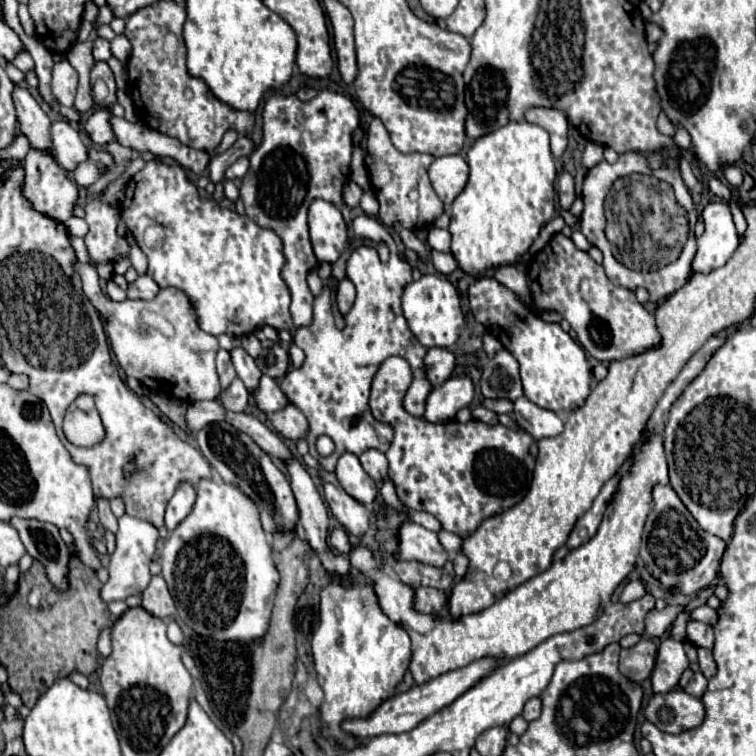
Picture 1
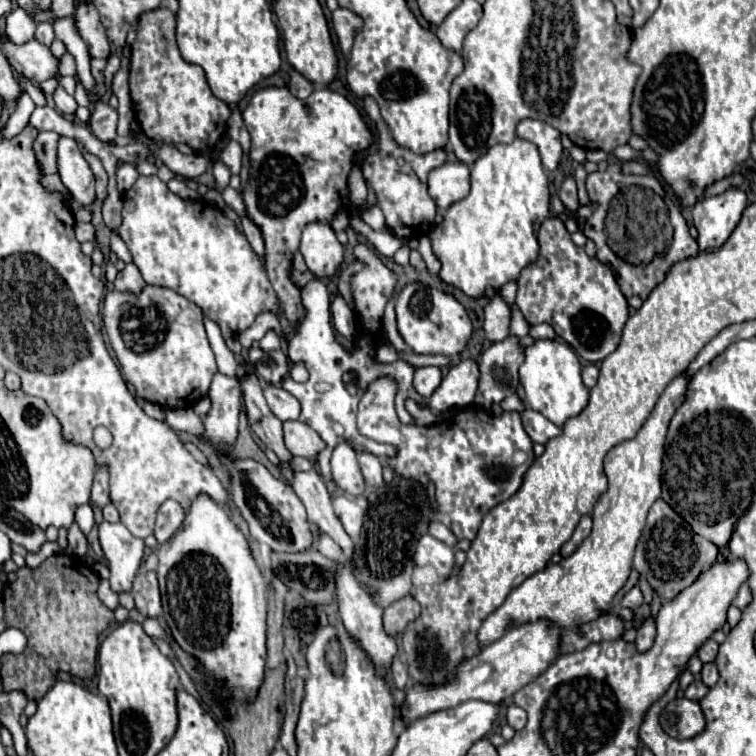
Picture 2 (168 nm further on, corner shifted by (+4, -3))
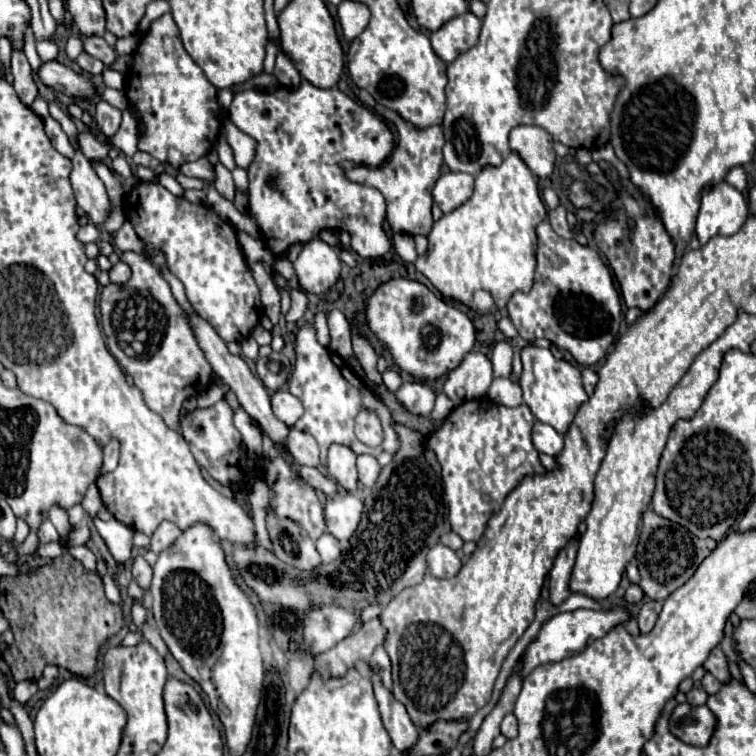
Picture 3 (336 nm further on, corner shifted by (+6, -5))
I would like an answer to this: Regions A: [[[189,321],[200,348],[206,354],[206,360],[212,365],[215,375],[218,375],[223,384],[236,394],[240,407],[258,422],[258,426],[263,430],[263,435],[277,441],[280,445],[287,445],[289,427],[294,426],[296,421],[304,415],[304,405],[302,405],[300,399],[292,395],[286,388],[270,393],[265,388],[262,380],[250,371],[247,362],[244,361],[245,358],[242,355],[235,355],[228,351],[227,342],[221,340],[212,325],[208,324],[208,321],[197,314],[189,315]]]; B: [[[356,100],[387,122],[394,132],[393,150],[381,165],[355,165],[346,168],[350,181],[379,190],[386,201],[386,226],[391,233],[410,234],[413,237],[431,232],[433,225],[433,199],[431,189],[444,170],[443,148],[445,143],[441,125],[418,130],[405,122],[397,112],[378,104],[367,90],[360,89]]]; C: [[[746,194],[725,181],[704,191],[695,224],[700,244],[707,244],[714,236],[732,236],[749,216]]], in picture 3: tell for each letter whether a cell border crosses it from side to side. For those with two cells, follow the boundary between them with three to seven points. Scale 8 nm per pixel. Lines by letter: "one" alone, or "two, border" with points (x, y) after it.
A: two, border (270, 393), (269, 399), (272, 413), (288, 427)
B: one
C: one

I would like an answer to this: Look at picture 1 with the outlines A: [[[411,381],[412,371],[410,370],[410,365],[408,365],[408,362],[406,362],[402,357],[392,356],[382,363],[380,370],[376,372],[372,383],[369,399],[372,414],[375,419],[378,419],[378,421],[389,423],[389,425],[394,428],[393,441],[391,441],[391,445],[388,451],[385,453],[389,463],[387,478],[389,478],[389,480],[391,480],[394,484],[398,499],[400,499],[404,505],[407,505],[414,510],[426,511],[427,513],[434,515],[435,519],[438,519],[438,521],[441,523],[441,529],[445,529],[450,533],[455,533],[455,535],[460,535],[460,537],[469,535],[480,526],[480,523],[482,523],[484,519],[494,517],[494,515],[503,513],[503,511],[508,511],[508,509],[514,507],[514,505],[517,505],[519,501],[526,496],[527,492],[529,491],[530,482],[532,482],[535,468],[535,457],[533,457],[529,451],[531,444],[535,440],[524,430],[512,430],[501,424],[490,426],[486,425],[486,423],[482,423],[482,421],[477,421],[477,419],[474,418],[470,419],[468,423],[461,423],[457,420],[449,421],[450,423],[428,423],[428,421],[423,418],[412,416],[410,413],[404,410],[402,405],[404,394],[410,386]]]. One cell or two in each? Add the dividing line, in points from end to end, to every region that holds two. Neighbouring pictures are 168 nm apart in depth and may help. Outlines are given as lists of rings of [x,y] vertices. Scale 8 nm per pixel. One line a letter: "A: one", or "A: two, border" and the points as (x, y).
A: one

